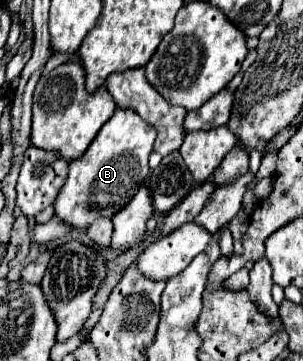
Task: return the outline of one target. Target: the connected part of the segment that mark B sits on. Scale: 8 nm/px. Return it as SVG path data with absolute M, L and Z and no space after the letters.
M117 106L113 118L109 118L109 122L101 128L101 134L97 134L97 138L91 142L89 150L79 160L69 162L67 180L55 200L55 216L75 228L87 228L97 218L117 214L135 196L135 192L139 190L139 186L145 182L145 178L149 174L147 158L153 152L155 136L157 136L157 130L153 126L145 124L143 118L135 110Z

